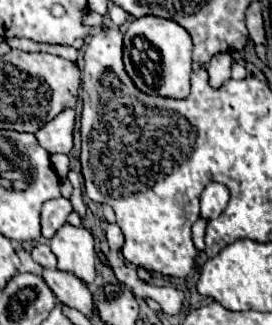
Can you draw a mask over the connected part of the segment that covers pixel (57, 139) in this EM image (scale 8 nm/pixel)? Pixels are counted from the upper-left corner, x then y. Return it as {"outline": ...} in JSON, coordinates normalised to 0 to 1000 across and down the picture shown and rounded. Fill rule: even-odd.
{"outline":[[[232,335],[180,385],[151,391],[129,415],[136,434],[180,471],[261,471],[268,458],[268,391],[276,391],[276,335]]]}

